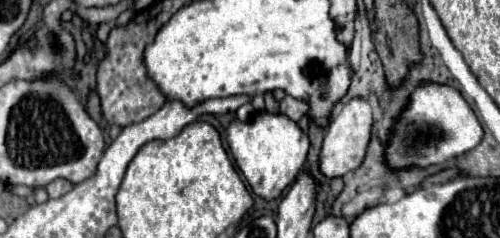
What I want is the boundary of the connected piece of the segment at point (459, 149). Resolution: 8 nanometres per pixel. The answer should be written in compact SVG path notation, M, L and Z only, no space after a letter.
M424 81L412 91L408 103L392 125L390 137L384 147L384 163L394 171L444 165L472 151L482 141L482 137L484 129L478 117L458 89L442 83Z

